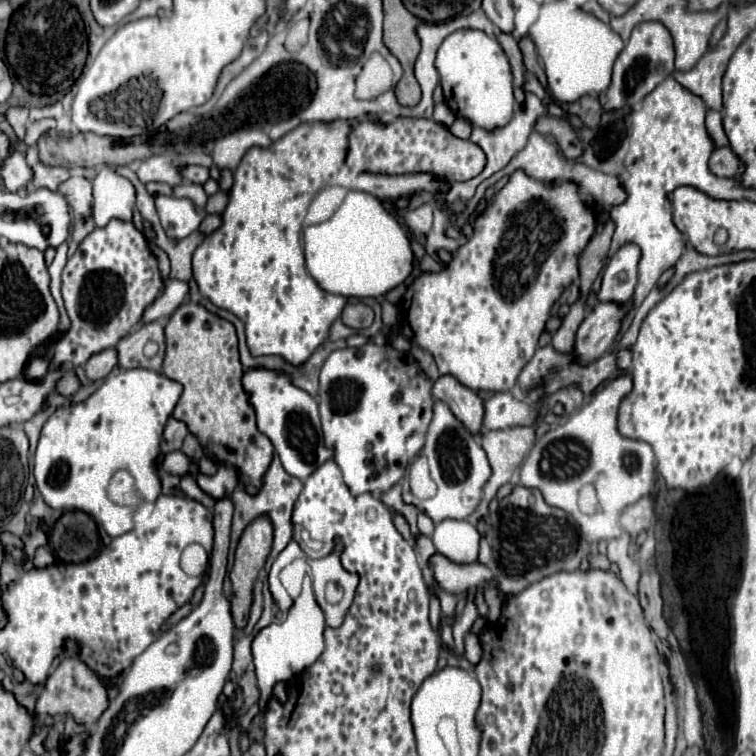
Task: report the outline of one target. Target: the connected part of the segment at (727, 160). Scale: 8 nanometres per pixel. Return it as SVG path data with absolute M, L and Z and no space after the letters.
M719 147L709 159L709 169L717 177L739 177L739 173L743 173L743 161L731 153L731 147Z

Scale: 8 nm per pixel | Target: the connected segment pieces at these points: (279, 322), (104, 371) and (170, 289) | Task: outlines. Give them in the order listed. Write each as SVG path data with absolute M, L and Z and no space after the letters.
M331 121L331 125L301 123L281 139L273 141L267 149L249 149L235 171L235 183L229 191L229 203L221 215L223 223L215 233L207 235L193 255L193 277L199 285L199 293L207 297L219 309L227 309L245 323L247 345L251 355L281 355L293 365L301 365L307 357L327 339L331 323L341 315L347 299L323 291L305 269L301 231L309 203L325 187L341 185L379 197L381 201L397 201L411 197L419 191L435 193L441 181L431 173L407 173L407 175L385 175L385 173L353 173L347 171L347 137L353 125L349 121Z
M111 347L111 349L103 349L103 351L95 353L85 363L85 371L87 371L89 379L101 379L101 377L107 377L115 365L117 365L117 349Z
M167 279L163 293L145 309L141 323L151 323L151 321L157 321L157 319L171 317L171 313L175 309L179 309L179 305L183 303L187 291L189 291L187 283L177 281L177 279Z

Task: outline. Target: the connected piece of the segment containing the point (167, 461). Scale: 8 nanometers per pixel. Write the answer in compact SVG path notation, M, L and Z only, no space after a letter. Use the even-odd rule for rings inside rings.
M179 451L179 453L171 453L165 455L163 459L163 469L167 473L173 473L173 475L183 475L185 469L187 469L187 459L185 455Z

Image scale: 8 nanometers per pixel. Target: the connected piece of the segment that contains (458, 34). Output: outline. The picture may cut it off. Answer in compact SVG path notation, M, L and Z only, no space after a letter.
M475 29L455 31L439 47L435 67L441 77L445 103L455 103L451 105L453 111L465 117L471 125L493 129L505 125L511 119L515 107L513 73L507 55L495 37Z

